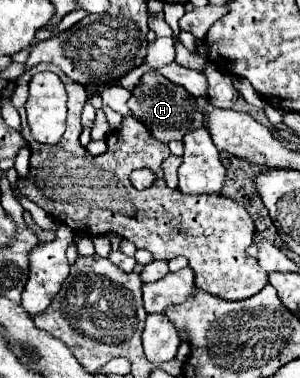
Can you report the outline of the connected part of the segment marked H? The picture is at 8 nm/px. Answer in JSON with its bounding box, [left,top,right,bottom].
[128,72,204,144]

